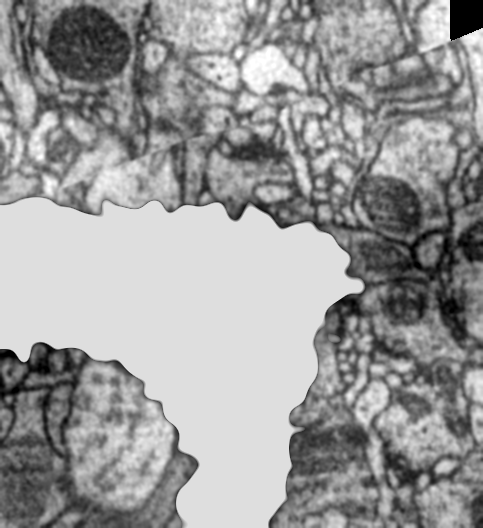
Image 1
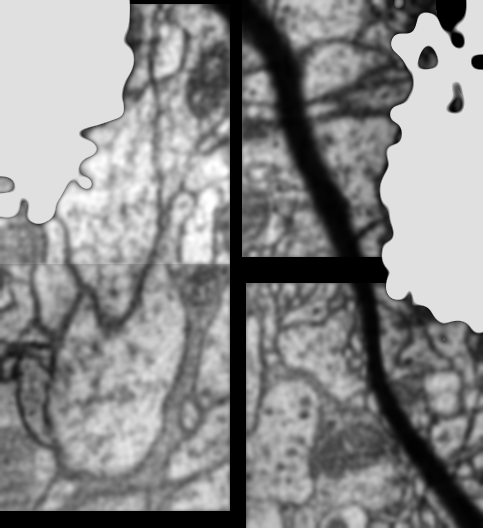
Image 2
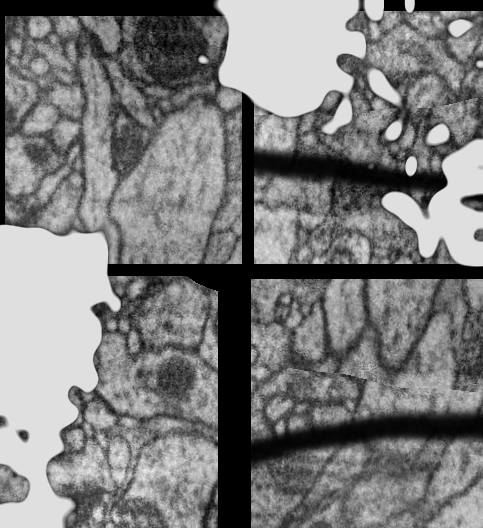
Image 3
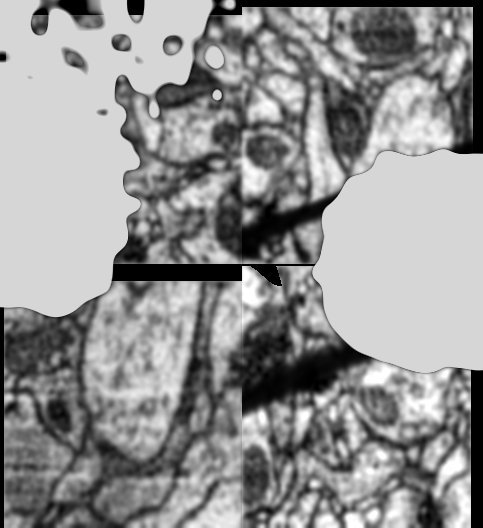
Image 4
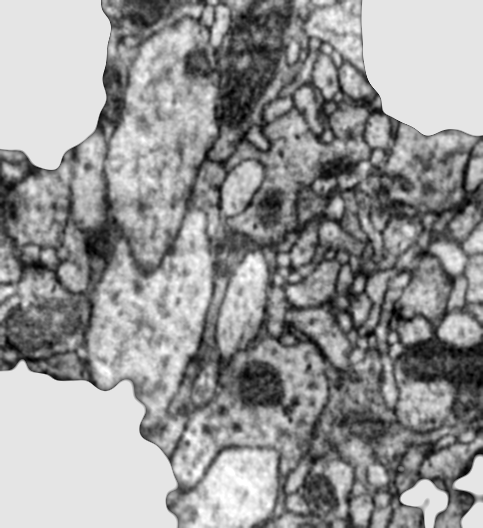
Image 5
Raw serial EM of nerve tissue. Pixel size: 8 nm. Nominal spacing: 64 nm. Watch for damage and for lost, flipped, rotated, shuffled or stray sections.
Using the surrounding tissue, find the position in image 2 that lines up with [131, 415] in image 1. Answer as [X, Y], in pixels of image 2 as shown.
[114, 397]

